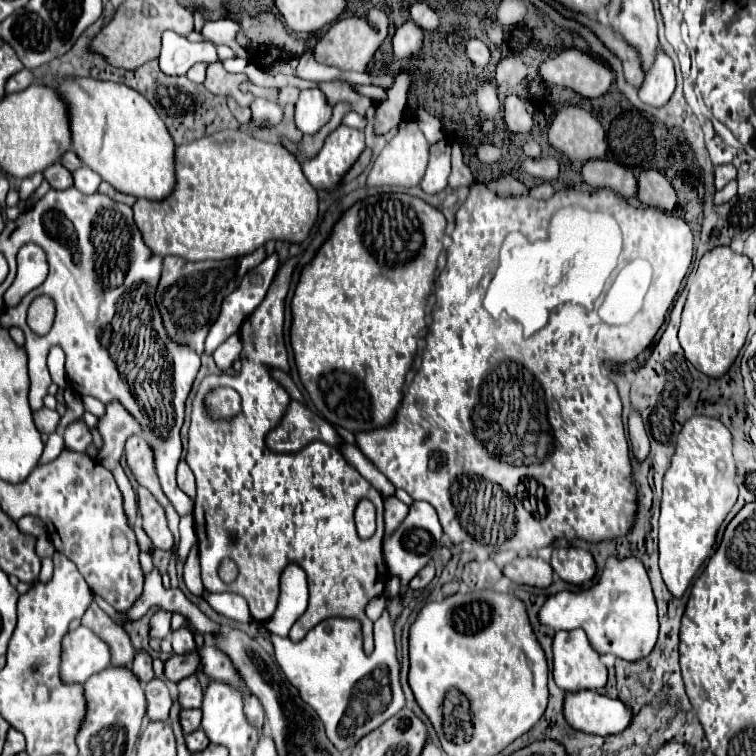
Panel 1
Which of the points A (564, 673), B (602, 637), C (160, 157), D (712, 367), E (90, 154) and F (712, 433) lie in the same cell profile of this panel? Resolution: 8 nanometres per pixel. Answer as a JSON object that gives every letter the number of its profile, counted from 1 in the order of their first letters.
{"A":1,"B":2,"C":3,"D":4,"E":3,"F":5}

